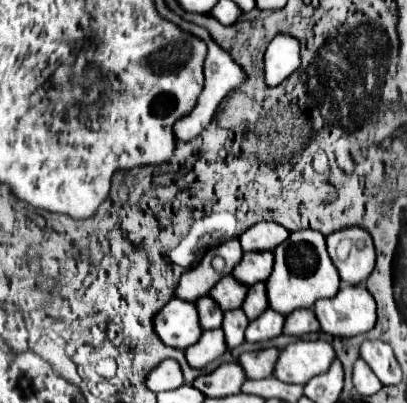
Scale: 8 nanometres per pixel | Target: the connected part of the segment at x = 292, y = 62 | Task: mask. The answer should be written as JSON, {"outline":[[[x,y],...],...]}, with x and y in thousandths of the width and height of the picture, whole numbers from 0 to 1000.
{"outline":[[[676,87],[651,132],[651,206],[686,211],[740,166],[740,107],[715,87]]]}

